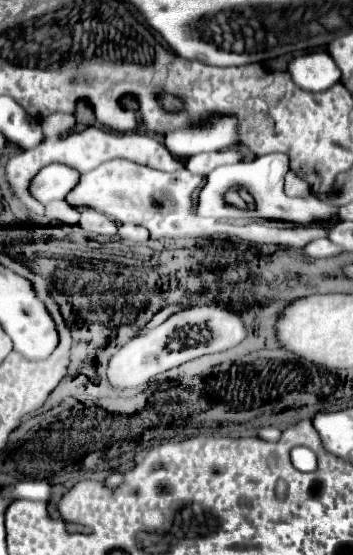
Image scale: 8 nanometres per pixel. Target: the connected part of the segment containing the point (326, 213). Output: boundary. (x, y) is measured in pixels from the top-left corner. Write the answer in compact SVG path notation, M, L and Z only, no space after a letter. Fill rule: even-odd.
M265 154L261 158L255 158L251 162L237 162L229 166L219 166L207 176L207 184L203 186L199 194L199 204L197 212L201 216L211 216L211 218L245 218L245 216L259 216L259 218L275 218L275 220L285 220L285 222L295 222L295 224L313 224L317 220L331 220L337 216L337 206L331 202L321 202L315 200L313 196L305 198L291 198L285 194L283 184L285 184L285 174L289 172L289 158L285 154ZM233 186L245 186L247 192L255 200L253 210L241 210L225 202L223 194L233 188Z

